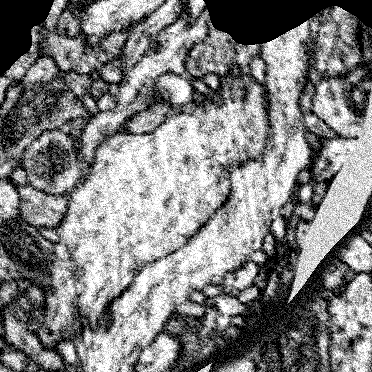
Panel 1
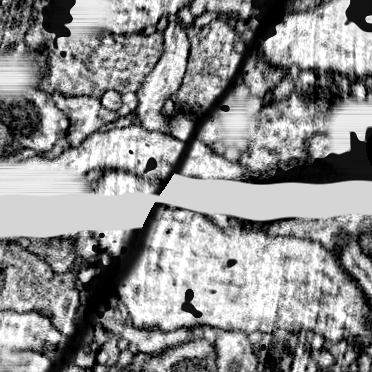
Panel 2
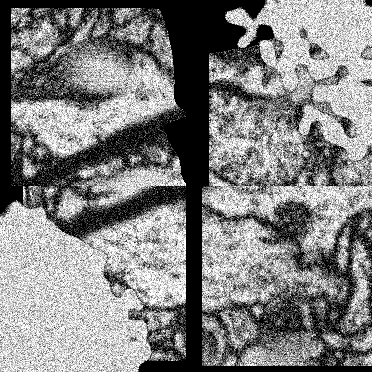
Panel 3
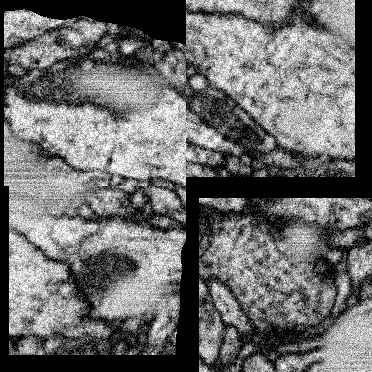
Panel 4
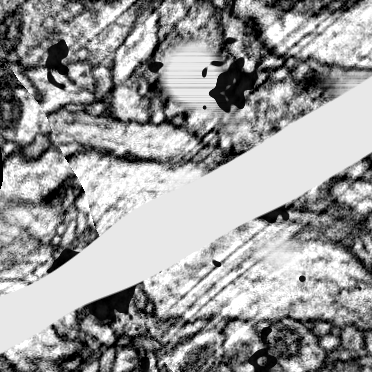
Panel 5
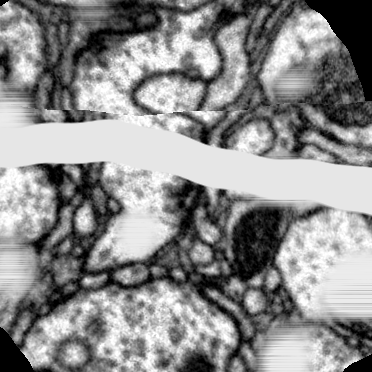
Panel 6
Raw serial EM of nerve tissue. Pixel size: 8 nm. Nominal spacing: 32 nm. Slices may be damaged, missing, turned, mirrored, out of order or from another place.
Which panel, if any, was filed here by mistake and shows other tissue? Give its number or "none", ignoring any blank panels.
6

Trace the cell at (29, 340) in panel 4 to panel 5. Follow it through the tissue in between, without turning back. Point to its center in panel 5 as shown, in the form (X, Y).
(244, 351)

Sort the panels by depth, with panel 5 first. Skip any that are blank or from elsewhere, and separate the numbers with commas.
5, 2, 1, 3, 4

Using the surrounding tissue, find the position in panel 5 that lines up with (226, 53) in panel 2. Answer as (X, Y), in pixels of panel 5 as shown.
(196, 27)

